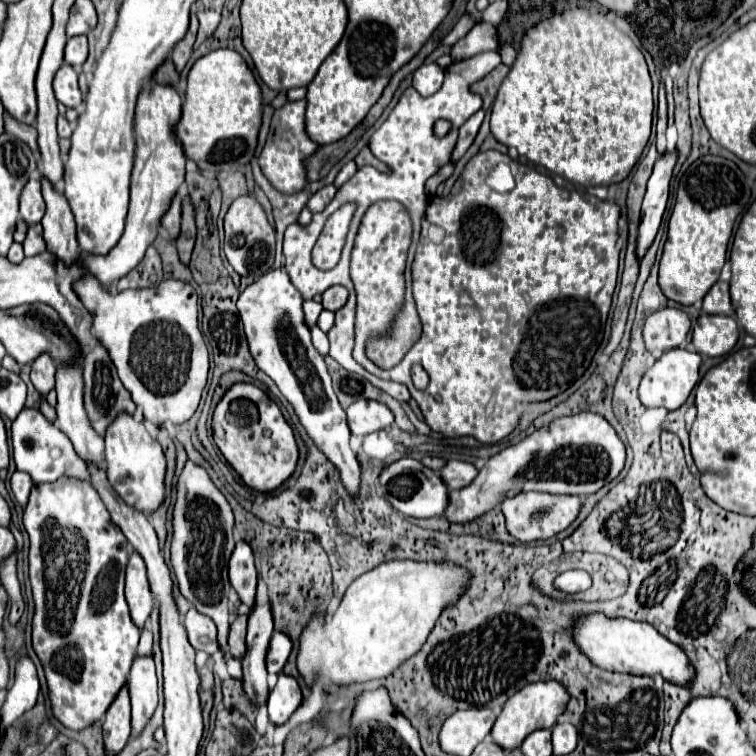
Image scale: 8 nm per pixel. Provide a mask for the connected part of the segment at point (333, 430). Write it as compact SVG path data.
M276 268L276 270L270 270L268 274L264 274L260 278L260 282L254 282L254 284L244 288L244 292L238 298L240 321L242 321L248 344L250 344L250 352L252 352L258 368L262 372L266 372L276 382L280 392L294 406L294 410L300 418L300 424L308 430L308 434L312 436L316 446L326 454L326 458L340 470L340 476L342 476L346 490L350 494L356 494L358 484L360 484L360 464L356 460L356 454L350 448L350 428L346 424L346 412L338 404L338 398L332 390L330 374L326 370L322 354L314 348L314 344L310 340L310 330L306 326L306 320L304 320L302 302L304 300L300 298L300 292L296 292L294 284L288 280L288 272L284 272L284 268Z

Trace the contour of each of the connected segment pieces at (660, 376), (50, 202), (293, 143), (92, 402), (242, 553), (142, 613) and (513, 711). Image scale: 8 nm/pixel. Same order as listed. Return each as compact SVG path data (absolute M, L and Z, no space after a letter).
M674 348L674 350L668 350L666 354L662 354L654 366L644 374L640 386L638 386L638 398L640 402L646 406L646 408L660 408L664 406L666 410L676 410L680 408L688 394L692 392L692 388L696 386L696 382L700 380L700 354L696 352L688 352L684 348Z
M42 176L40 182L46 200L46 214L40 222L44 228L46 246L52 254L56 254L60 260L70 264L80 254L72 210L68 208L66 196L54 184L48 184L48 178Z
M306 100L286 102L282 108L278 108L272 116L270 132L266 138L266 144L262 148L262 154L258 156L258 164L262 168L262 174L270 180L270 184L280 190L282 194L298 194L306 188L308 176L304 176L306 160L320 148L306 132L304 128L304 112L306 112Z
M96 342L96 346L90 350L90 354L84 360L84 404L86 404L88 418L100 436L104 436L106 426L114 420L114 416L118 412L126 410L126 412L134 414L134 408L136 408L130 392L124 388L124 384L118 378L116 366L112 364L108 350L100 342Z
M246 542L236 544L232 558L230 558L230 564L228 564L228 574L230 574L230 584L238 592L242 604L246 604L248 608L254 608L258 572L254 568L252 550Z
M130 552L130 560L126 568L126 600L134 624L138 628L144 628L152 612L152 596L146 580L146 566L138 552Z
M554 680L552 682L528 684L506 700L500 716L494 722L494 728L492 728L490 736L496 740L496 744L500 744L500 748L514 750L522 744L522 740L530 732L540 730L540 728L552 728L556 724L556 718L564 712L566 704L568 704L568 692L564 690L562 684L558 684Z

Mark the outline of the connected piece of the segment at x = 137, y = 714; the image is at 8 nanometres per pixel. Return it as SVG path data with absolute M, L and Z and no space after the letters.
M136 656L128 676L132 698L132 734L138 734L154 714L158 704L156 694L156 666L152 656Z

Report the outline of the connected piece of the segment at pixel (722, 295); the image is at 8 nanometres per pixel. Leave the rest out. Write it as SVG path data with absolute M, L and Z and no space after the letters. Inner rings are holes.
M718 280L708 294L704 296L704 308L706 314L734 314L730 306L730 294L728 294L728 284Z

